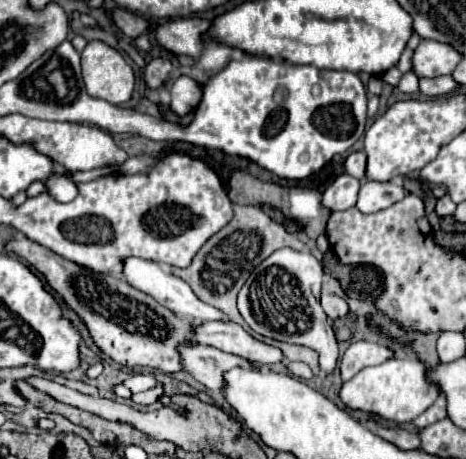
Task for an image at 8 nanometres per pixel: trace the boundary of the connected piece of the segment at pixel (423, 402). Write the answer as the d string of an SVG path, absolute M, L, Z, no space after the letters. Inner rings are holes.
M394 357L380 365L364 367L362 371L358 371L350 381L344 383L340 397L352 409L376 413L396 423L408 423L414 421L422 411L426 411L440 395L438 385L428 381L428 369L430 367L426 361Z

